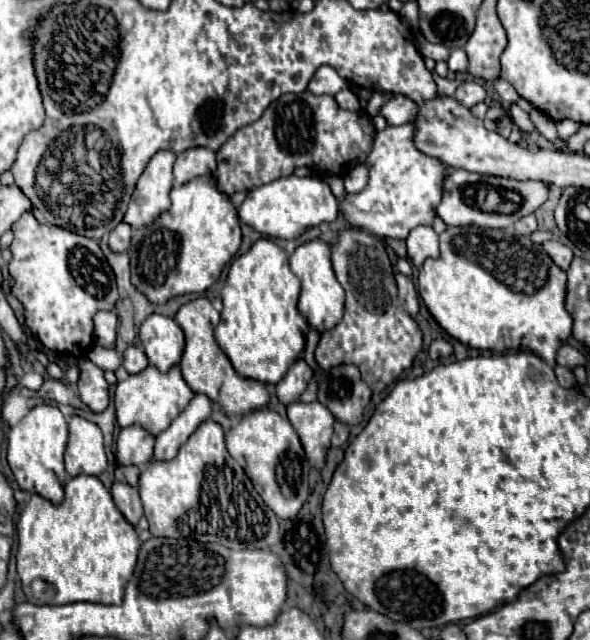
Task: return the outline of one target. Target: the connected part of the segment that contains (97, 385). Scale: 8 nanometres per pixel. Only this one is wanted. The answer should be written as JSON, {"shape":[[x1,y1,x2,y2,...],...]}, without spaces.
{"shape":[[78,360,80,380,78,380,78,396,92,412,104,412,108,408,108,382,104,380,104,370,92,364,90,360]]}

